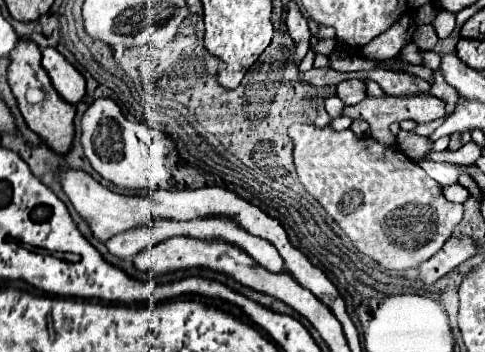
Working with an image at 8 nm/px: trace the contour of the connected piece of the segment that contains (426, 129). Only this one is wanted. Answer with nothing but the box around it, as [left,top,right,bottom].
[414,116,447,137]

